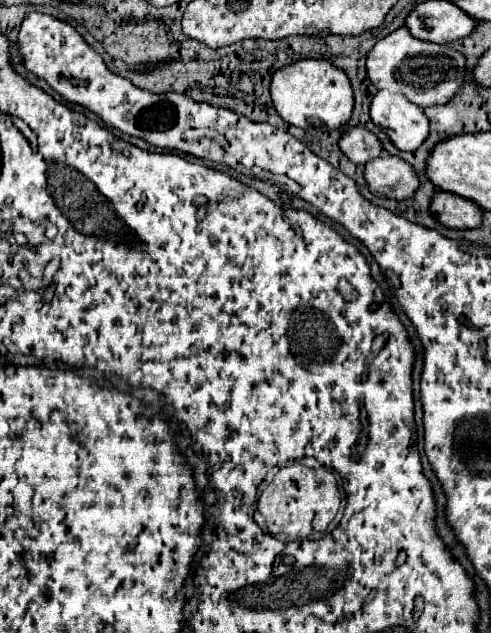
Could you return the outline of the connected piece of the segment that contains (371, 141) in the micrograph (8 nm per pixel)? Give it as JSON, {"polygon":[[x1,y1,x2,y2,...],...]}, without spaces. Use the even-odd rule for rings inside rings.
{"polygon":[[361,126,343,132,339,146,345,152,345,156,355,164,367,164,369,160,379,158,385,152,379,138,373,132,363,130]]}

